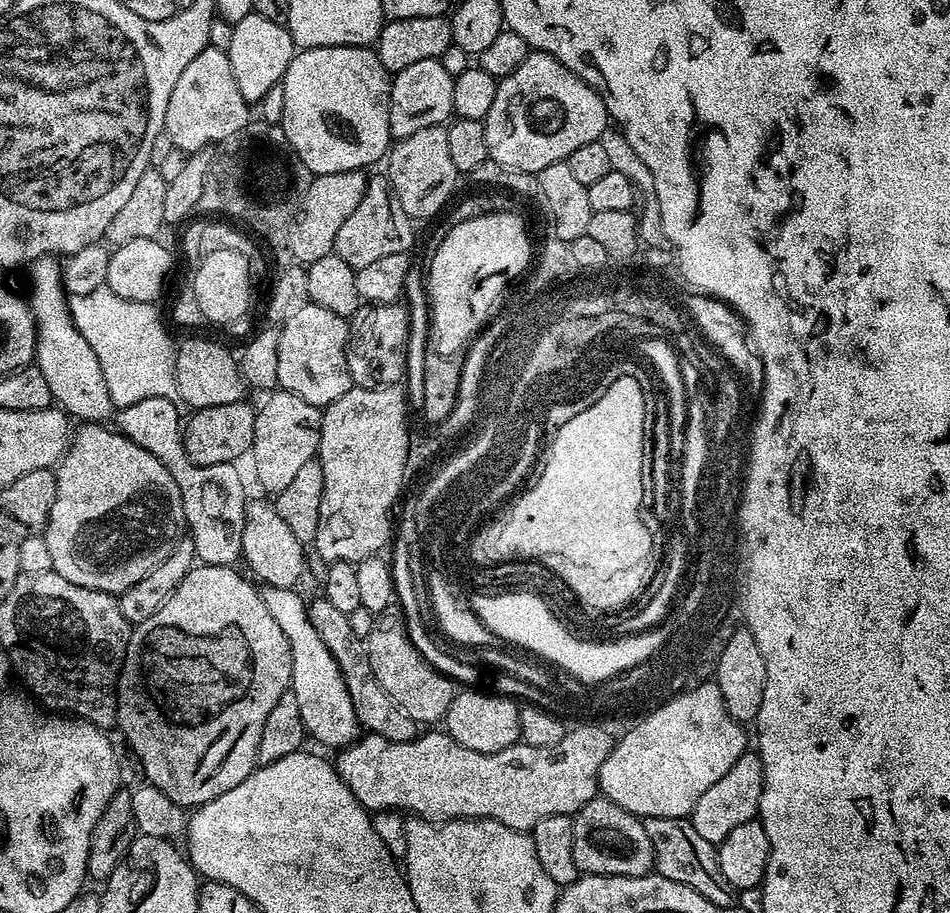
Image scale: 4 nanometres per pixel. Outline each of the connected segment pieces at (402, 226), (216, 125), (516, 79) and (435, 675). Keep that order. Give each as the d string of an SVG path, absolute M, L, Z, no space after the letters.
M372 174L368 176L368 185L362 194L362 202L354 206L354 214L350 214L350 218L346 218L346 222L342 222L338 229L334 252L342 258L342 262L346 262L352 268L371 266L390 254L411 253L412 243L416 240L412 228L414 222L406 214L406 210L402 210L402 202L398 202L398 194L394 194L387 175Z
M209 46L202 50L202 54L198 54L198 58L190 61L190 66L186 66L186 70L182 70L170 94L170 106L166 106L163 132L170 134L173 148L186 153L219 146L226 138L230 138L230 134L238 134L249 127L248 108L250 108L250 101L242 98L242 94L238 91L238 82L234 82L234 70L230 70L227 51Z
M535 50L529 51L518 70L499 77L494 103L490 105L490 114L486 114L483 121L489 157L502 166L535 173L546 170L546 166L554 166L554 162L559 160L567 161L568 156L578 150L578 146L599 140L600 135L610 127L610 117L599 94L550 53Z
M390 603L381 612L375 613L372 629L366 637L366 647L368 657L370 658L370 670L374 670L374 678L378 678L378 686L390 694L390 698L398 707L405 712L410 719L416 721L420 726L432 726L437 722L443 721L444 715L450 710L450 702L454 702L458 691L457 681L451 676L445 676L444 673L431 664L422 653L414 646L414 642L408 633L408 627L404 621L404 611L400 608L399 603Z

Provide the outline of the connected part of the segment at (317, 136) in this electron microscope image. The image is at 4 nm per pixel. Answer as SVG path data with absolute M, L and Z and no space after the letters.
M322 46L321 48L306 48L297 51L292 57L290 66L286 70L282 81L282 92L284 88L284 108L279 109L280 122L290 146L296 151L296 156L307 166L312 176L322 174L338 174L339 172L355 172L367 169L367 164L372 164L375 160L383 161L386 153L393 143L390 134L390 114L388 113L388 95L392 89L390 74L382 66L382 62L376 57L375 51L371 47L365 46Z

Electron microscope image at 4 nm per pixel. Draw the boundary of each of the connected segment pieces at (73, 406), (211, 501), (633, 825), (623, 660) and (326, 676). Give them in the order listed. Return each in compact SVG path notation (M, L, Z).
M55 255L39 256L32 261L27 272L26 299L36 323L34 364L42 370L42 374L46 374L53 401L69 417L77 416L80 422L111 421L114 405L106 390L106 378L102 378L102 366L98 366L98 354L90 350L90 342L82 338L68 312L68 296L64 291L61 261Z
M146 398L142 410L133 411L132 420L124 421L120 428L135 444L154 454L178 482L186 528L194 542L197 561L200 564L235 565L235 560L239 561L242 556L242 532L249 502L249 497L244 496L244 476L235 463L218 466L192 463L184 449L184 428L179 410L177 401L170 398Z
M603 798L591 800L586 802L586 806L582 806L580 811L572 817L572 825L574 826L574 862L580 868L581 873L608 876L645 876L653 871L650 834L646 834L644 820L622 810L622 806Z
M509 595L504 597L504 600L484 600L484 604L480 604L480 608L484 608L484 612L488 612L488 624L492 624L492 628L496 628L496 632L500 632L504 636L512 636L513 639L528 645L529 648L540 648L541 652L549 654L553 659L560 658L559 661L570 666L572 672L576 672L578 676L588 678L588 680L608 676L622 666L628 666L628 664L634 664L634 662L646 658L648 653L657 648L657 645L665 638L665 631L660 632L656 627L605 641L597 638L584 640L578 634L570 637L563 628L560 628L560 624L556 624L556 621L552 620L552 616L548 616L547 608L544 608L539 600L532 600L531 596Z
M265 587L262 595L266 602L266 610L270 610L274 622L282 626L282 634L286 634L290 642L292 651L290 690L298 700L305 733L328 748L340 750L357 739L362 729L354 714L354 704L350 702L342 670L338 670L334 654L330 654L326 642L322 642L318 630L308 617L308 604L298 593L296 588Z

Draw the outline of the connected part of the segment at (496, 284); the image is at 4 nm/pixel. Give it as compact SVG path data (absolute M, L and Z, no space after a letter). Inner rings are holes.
M501 210L499 212L487 212L482 214L478 218L470 218L466 222L458 222L457 224L451 225L447 229L449 232L445 234L440 240L440 245L436 248L436 253L432 256L432 261L428 261L426 264L427 271L441 271L441 272L468 272L470 270L470 276L466 280L426 280L426 290L428 290L428 300L432 303L432 317L430 317L430 323L435 326L436 334L434 342L438 344L441 351L446 349L451 350L453 346L459 346L462 342L463 336L473 336L475 337L477 333L481 331L482 323L480 320L484 320L484 312L488 312L488 304L492 304L492 288L500 288L500 274L513 274L516 272L516 268L520 268L522 265L531 265L534 260L534 252L532 256L532 244L528 241L528 228L515 216L512 212L507 212L507 210ZM480 268L498 268L500 272L486 272L486 276L480 272Z

